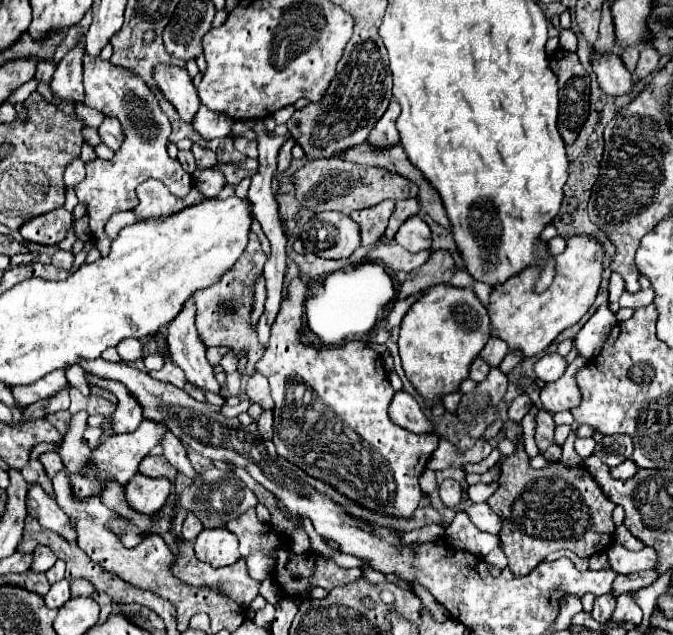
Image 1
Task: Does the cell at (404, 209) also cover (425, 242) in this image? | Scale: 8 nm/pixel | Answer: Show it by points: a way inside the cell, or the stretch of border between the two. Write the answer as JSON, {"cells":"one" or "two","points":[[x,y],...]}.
{"cells":"two","points":[[393,242],[395,234],[399,231],[401,224],[404,224],[408,219],[411,219],[413,216],[418,215]]}

